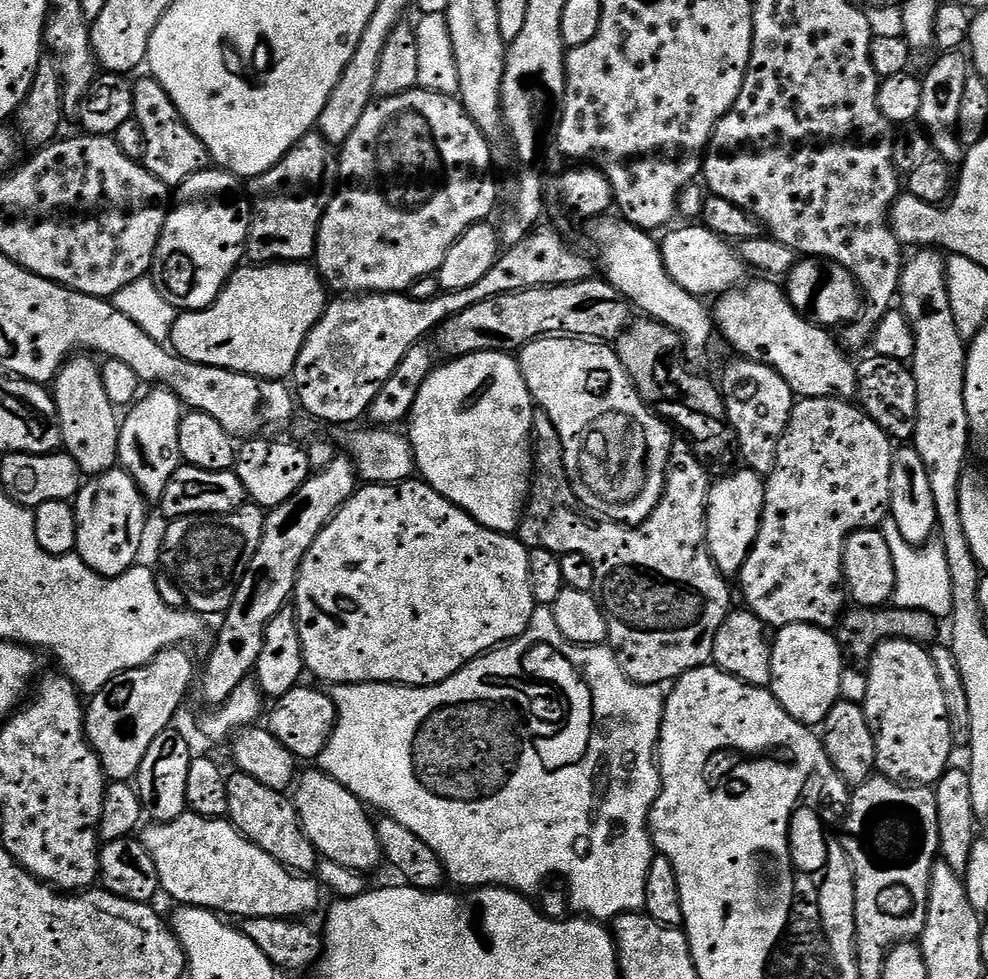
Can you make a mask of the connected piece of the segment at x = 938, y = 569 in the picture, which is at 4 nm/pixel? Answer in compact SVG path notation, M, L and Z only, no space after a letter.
M892 519L882 525L882 531L890 546L890 555L894 558L896 585L892 595L892 604L906 610L922 610L937 618L948 618L952 614L952 591L950 590L950 569L946 567L946 550L939 542L929 542L919 546L906 542L898 526Z

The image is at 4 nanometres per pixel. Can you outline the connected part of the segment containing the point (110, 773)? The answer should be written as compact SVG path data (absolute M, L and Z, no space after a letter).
M180 646L159 652L143 668L131 668L117 674L101 692L95 693L89 699L92 701L87 701L84 713L84 734L88 737L90 747L100 755L100 764L104 767L104 775L109 781L131 781L140 771L142 758L146 758L146 750L150 750L150 742L154 742L158 734L169 731L171 724L168 723L175 718L176 711L183 706L184 695L187 694L191 684L193 687L194 677L198 672L197 665L195 668L191 658L184 652L187 651Z

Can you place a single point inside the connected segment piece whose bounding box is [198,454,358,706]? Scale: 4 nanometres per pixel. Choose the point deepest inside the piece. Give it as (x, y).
(269, 584)

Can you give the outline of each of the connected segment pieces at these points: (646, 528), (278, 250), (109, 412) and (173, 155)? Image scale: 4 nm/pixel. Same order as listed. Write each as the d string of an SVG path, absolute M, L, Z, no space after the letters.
M533 411L532 414L532 435L534 437L534 475L532 478L532 491L528 493L528 502L524 506L524 514L520 517L518 529L518 539L525 548L541 548L550 550L557 554L573 552L574 554L586 554L596 571L596 590L595 595L600 602L600 609L604 611L606 626L608 627L608 644L616 654L616 660L620 663L620 668L626 674L626 678L633 680L635 684L658 684L667 685L674 682L682 674L686 674L695 668L703 668L711 661L712 651L714 650L714 638L722 626L722 622L728 617L732 604L732 592L728 589L729 581L718 570L718 566L712 561L712 555L706 542L706 510L704 505L708 503L708 489L710 487L709 469L702 467L698 458L692 453L691 443L673 443L672 453L668 459L668 473L664 479L664 497L658 502L658 506L650 514L646 522L635 526L625 526L613 524L612 521L588 511L582 506L582 502L574 494L574 490L568 481L566 466L564 465L564 455L562 454L562 442L558 438L558 430L554 430L554 422L544 412Z
M313 130L302 137L262 180L272 184L272 189L264 200L264 221L258 224L258 232L260 228L260 236L264 239L259 259L281 264L311 261L320 238L320 224L341 183L337 149L319 131Z
M76 354L61 368L54 381L56 413L60 415L60 438L63 451L80 467L85 477L100 476L117 467L118 438L121 421L116 420L117 409L106 398L102 387L100 364L91 355Z
M151 78L137 79L132 86L132 97L133 117L138 126L142 126L142 134L146 134L146 154L142 161L144 167L149 168L163 184L169 186L179 186L194 174L203 172L210 160L208 151L188 129L174 102L168 97L166 90L162 90L159 82Z

